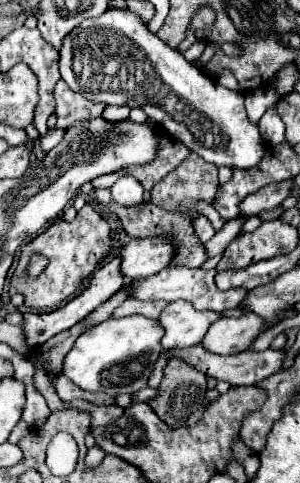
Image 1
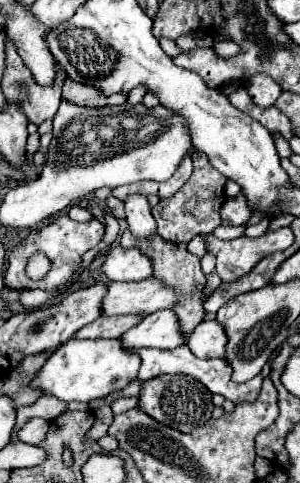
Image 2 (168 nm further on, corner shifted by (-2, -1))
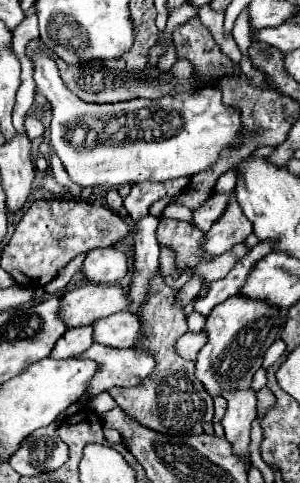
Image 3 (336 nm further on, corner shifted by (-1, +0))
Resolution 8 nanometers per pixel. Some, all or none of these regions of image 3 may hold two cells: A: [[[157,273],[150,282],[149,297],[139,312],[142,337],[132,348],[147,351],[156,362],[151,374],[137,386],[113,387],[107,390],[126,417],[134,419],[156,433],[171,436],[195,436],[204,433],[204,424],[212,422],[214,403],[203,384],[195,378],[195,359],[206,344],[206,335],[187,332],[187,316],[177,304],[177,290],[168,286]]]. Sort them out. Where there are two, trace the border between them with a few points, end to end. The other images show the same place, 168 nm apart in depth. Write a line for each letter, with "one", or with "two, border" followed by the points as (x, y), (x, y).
A: two, border (186, 330), (174, 342), (173, 349), (181, 357), (194, 361)

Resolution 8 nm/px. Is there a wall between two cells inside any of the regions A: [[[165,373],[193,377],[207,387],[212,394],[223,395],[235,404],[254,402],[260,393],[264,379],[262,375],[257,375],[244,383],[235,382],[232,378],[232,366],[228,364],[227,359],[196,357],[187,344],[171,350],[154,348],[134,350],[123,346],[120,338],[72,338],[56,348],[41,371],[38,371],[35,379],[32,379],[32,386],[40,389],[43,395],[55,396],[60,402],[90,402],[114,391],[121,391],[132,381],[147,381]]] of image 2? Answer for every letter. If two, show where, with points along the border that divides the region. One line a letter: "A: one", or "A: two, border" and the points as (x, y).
A: two, border (136, 350), (135, 352), (139, 356), (140, 362), (137, 374), (138, 379)

